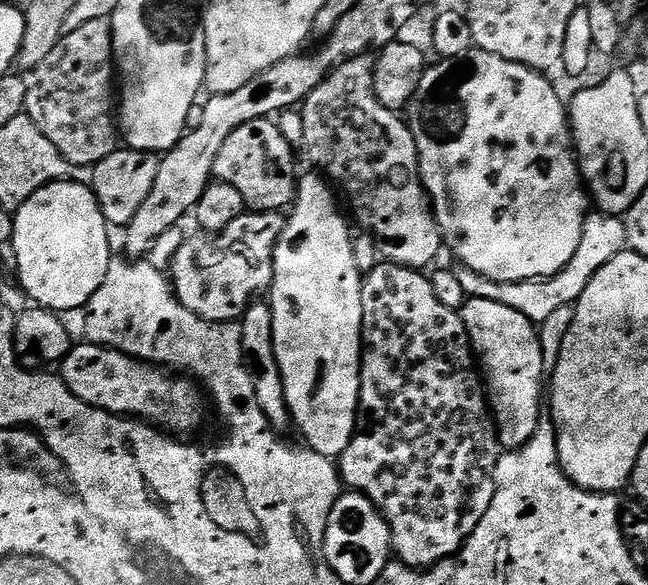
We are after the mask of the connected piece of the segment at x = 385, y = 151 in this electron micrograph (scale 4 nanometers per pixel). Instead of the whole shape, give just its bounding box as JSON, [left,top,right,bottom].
[302,54,442,269]

